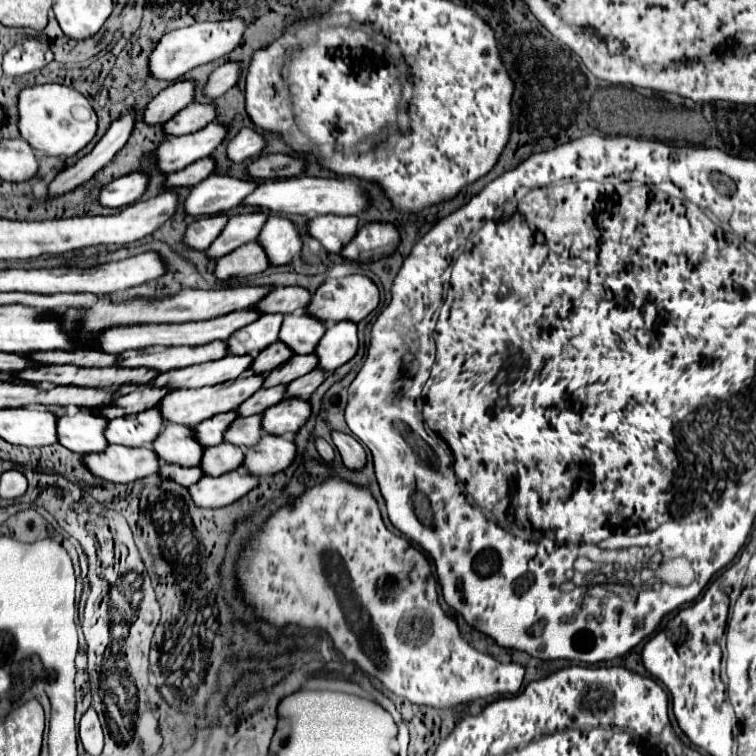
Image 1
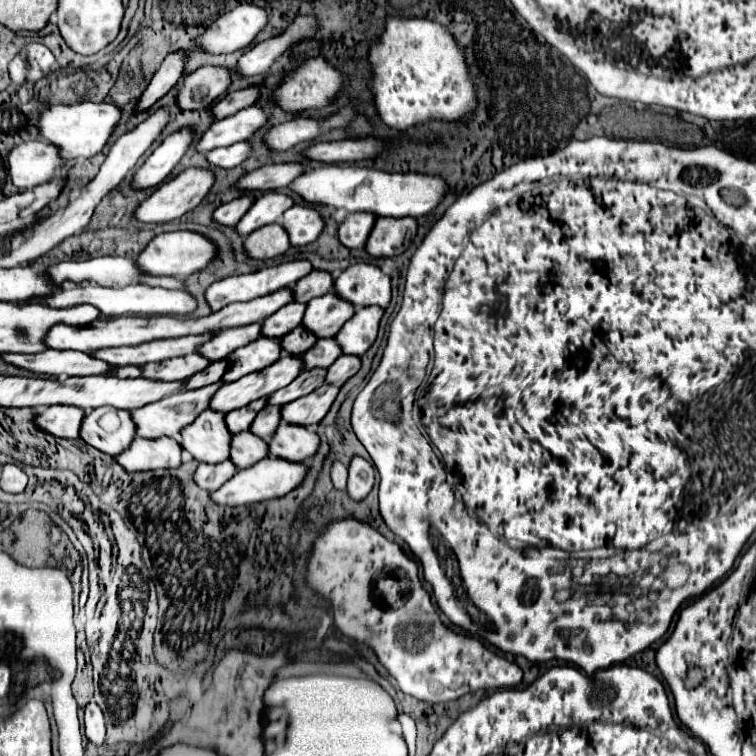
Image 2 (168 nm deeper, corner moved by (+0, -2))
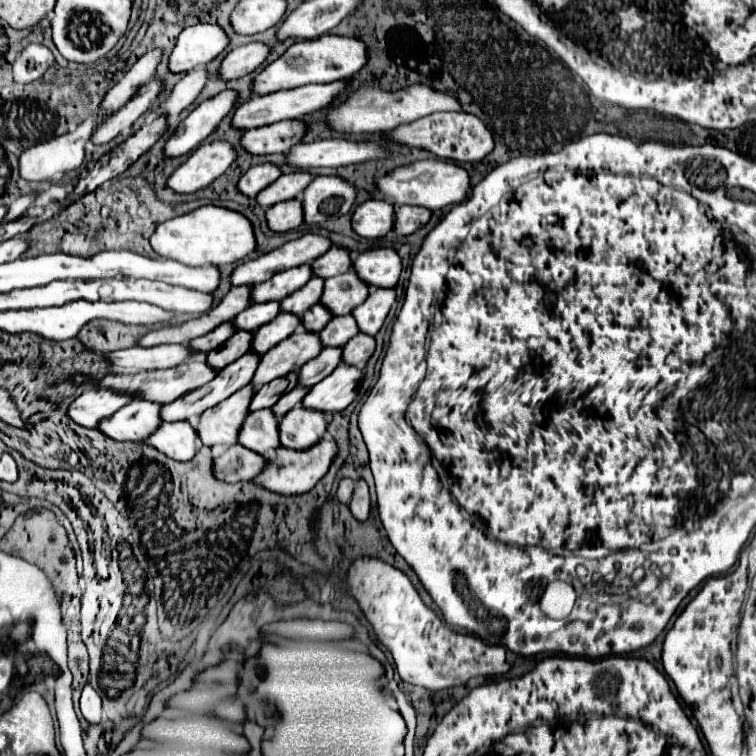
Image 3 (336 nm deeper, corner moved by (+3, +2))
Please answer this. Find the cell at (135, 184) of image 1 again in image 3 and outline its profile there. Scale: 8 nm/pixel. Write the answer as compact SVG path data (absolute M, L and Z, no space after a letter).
M225 89L215 97L197 105L191 111L191 115L177 127L173 137L167 141L165 155L179 157L199 147L199 143L203 143L215 131L221 119L233 111L237 97L239 93L235 89Z

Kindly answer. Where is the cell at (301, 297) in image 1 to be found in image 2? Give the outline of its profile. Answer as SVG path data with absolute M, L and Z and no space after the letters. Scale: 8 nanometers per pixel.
M312 271L308 273L308 277L302 277L292 287L294 301L300 301L300 303L308 303L310 299L322 297L324 293L330 293L330 291L332 291L332 277L324 271Z

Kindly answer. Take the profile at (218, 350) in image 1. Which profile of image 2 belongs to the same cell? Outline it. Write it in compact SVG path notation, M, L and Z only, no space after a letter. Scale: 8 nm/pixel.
M260 323L226 329L226 331L216 333L216 337L212 337L212 341L206 341L204 345L200 345L200 349L196 349L196 353L204 353L204 357L208 357L208 361L220 361L220 357L226 357L228 353L252 343L258 337L260 337Z

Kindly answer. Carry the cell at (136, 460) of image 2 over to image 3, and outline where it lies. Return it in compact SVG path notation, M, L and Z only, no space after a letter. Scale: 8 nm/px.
M189 421L163 423L147 443L177 461L189 461L197 453L197 431Z

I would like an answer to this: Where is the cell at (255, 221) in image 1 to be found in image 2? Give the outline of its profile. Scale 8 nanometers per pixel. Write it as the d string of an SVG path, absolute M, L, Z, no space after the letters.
M266 193L260 199L254 201L254 205L248 209L248 213L242 217L242 221L236 227L236 233L240 237L250 235L252 231L264 227L264 225L272 225L272 223L280 223L280 217L286 209L290 209L294 205L294 201L288 195L282 193Z

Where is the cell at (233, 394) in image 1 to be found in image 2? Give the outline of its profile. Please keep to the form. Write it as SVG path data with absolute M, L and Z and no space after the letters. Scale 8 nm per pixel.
M282 353L276 365L268 365L260 373L250 373L248 377L242 377L240 381L222 385L214 393L214 397L210 397L208 409L218 413L230 413L256 399L268 397L270 393L274 393L280 387L286 387L294 377L298 377L300 369L302 369L300 357Z

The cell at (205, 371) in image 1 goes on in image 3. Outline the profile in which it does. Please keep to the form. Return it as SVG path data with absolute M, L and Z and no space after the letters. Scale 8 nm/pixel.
M279 313L273 321L261 325L261 329L255 331L251 349L255 353L259 353L259 355L267 353L271 347L275 347L277 343L281 343L289 335L293 335L299 323L301 323L301 317L297 317L293 313Z

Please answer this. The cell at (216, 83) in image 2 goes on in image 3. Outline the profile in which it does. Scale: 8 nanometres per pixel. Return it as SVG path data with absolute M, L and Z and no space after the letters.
M259 41L237 47L225 55L221 63L221 75L225 79L239 79L243 75L249 75L269 57L269 53L271 53L271 47Z

